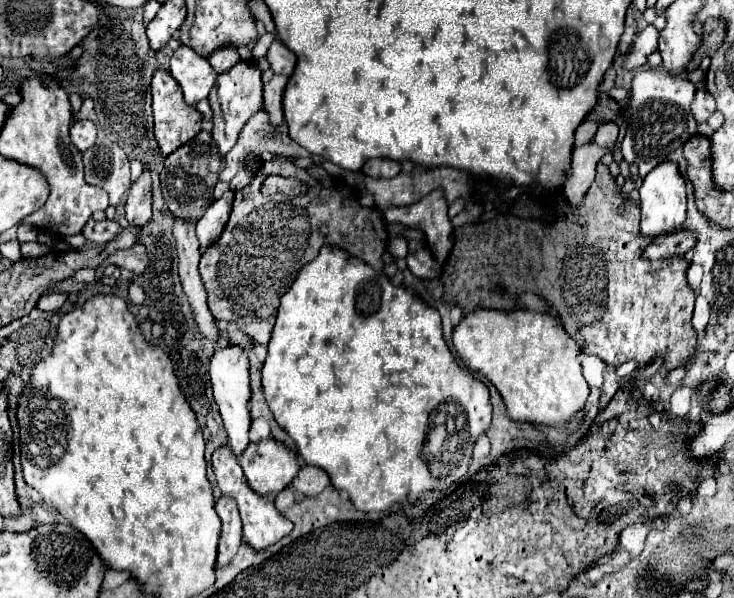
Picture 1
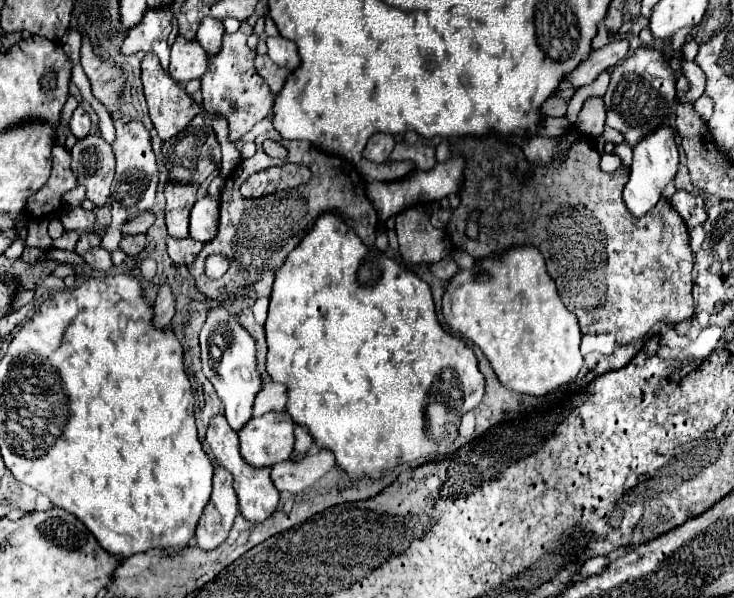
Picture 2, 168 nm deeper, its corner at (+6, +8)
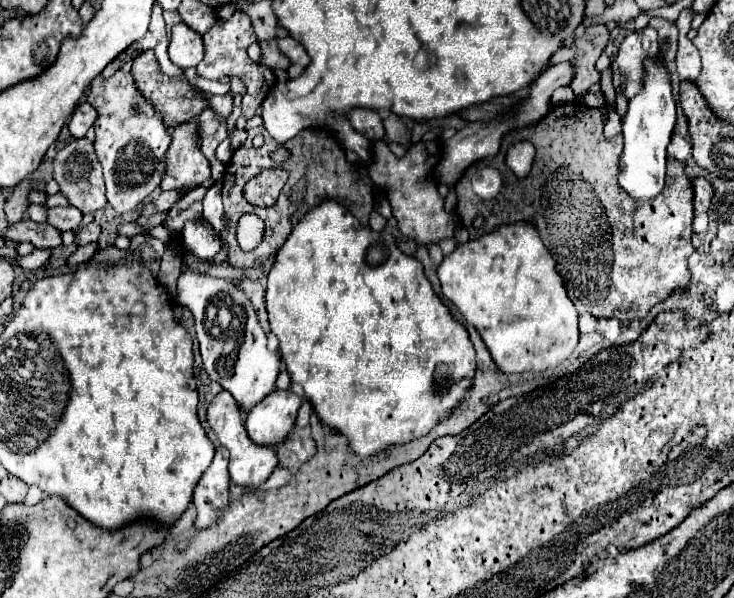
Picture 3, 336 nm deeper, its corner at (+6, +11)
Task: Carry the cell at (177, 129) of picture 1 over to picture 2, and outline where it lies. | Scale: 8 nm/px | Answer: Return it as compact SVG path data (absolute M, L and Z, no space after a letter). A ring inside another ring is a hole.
M152 53L144 55L144 59L142 59L142 85L144 85L144 95L148 101L150 119L162 141L168 141L170 137L174 137L200 113L200 105L182 87L178 87L178 83L174 83L168 77L168 73L158 63L158 57L154 57Z

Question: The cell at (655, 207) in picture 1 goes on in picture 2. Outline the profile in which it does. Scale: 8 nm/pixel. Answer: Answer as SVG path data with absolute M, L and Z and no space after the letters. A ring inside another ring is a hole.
M660 127L654 135L648 135L634 147L634 161L630 167L630 181L624 187L624 203L634 217L646 215L662 197L664 187L674 181L678 173L678 149L670 127Z

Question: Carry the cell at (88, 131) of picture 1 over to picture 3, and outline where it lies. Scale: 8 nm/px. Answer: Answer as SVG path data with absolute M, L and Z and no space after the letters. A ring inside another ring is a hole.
M88 102L78 104L78 108L74 110L74 114L72 114L70 122L68 122L70 134L74 138L84 138L84 134L94 126L96 118L98 118L98 112Z

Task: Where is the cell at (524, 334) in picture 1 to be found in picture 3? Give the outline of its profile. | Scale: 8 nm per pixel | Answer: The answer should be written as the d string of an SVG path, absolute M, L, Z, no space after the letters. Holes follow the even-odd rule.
M506 224L476 240L468 240L444 256L438 266L442 294L456 304L466 322L474 324L486 342L496 366L506 374L542 372L558 366L578 344L578 312L568 298L556 262L546 252L534 224Z

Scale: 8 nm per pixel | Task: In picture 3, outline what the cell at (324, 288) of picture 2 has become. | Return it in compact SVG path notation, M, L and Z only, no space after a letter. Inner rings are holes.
M324 200L314 210L306 212L306 216L302 216L302 220L294 226L294 232L290 232L286 244L278 250L274 266L268 272L266 310L270 316L270 328L276 334L276 338L280 340L280 356L282 356L292 380L304 388L304 396L312 404L312 408L320 416L320 420L326 426L344 434L348 438L352 450L358 456L370 456L370 454L380 452L392 444L410 442L414 438L428 434L430 428L436 426L440 422L440 418L444 418L446 412L450 412L458 404L458 400L462 400L462 394L472 384L472 378L476 372L476 354L474 354L474 346L470 342L468 330L464 328L464 324L460 324L458 320L452 318L448 306L436 296L430 280L424 276L422 264L416 258L406 256L398 248L396 238L390 232L386 232L386 230L374 232L372 228L362 226L346 210L346 206L338 204L336 200ZM450 376L452 376L452 386L446 384L446 378L450 378Z

